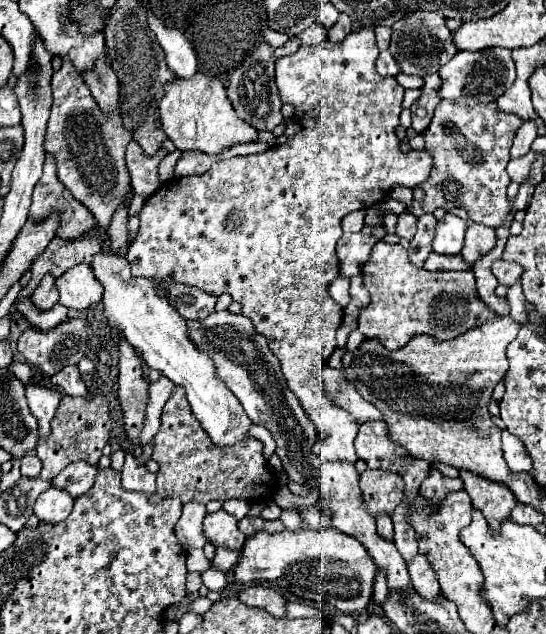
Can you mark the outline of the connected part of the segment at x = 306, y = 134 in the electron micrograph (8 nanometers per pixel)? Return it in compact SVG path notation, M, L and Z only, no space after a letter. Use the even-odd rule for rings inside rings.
M372 29L350 33L350 37L338 45L324 39L320 45L302 45L294 55L280 57L276 61L276 87L282 103L294 107L294 121L300 129L290 135L284 145L270 147L264 153L218 161L204 175L172 177L176 181L164 183L154 197L146 199L140 211L138 239L128 247L126 259L132 265L134 277L194 285L214 295L230 293L232 299L242 305L242 315L254 323L254 329L266 337L270 351L280 359L288 387L298 397L306 417L314 423L316 433L326 435L319 453L318 488L322 509L334 515L336 529L358 539L368 549L370 557L386 573L388 589L410 589L412 581L402 555L394 549L392 541L384 541L376 533L376 523L366 513L360 497L358 471L354 469L358 459L354 451L358 423L346 411L332 405L320 377L324 363L336 349L336 329L344 313L328 295L330 283L340 273L336 243L342 237L342 217L350 211L380 203L394 185L416 189L430 177L434 163L424 149L410 153L400 151L394 129L400 125L398 115L402 111L404 87L398 85L394 77L376 73L376 57L378 47Z

